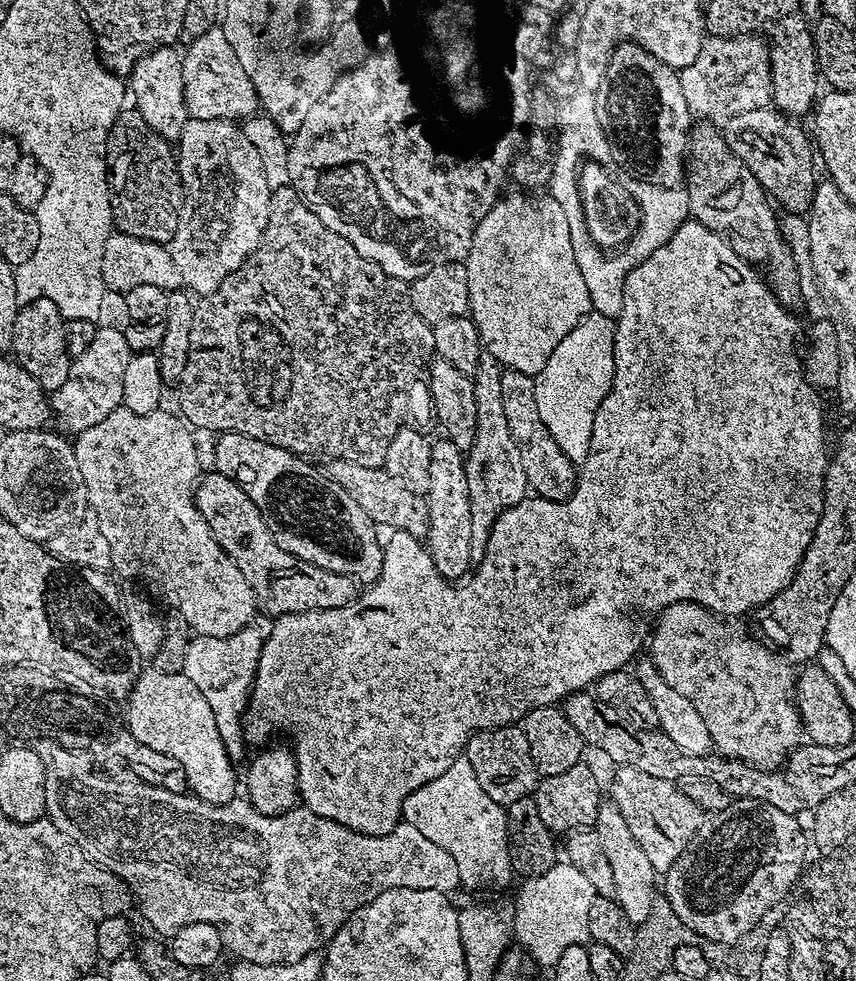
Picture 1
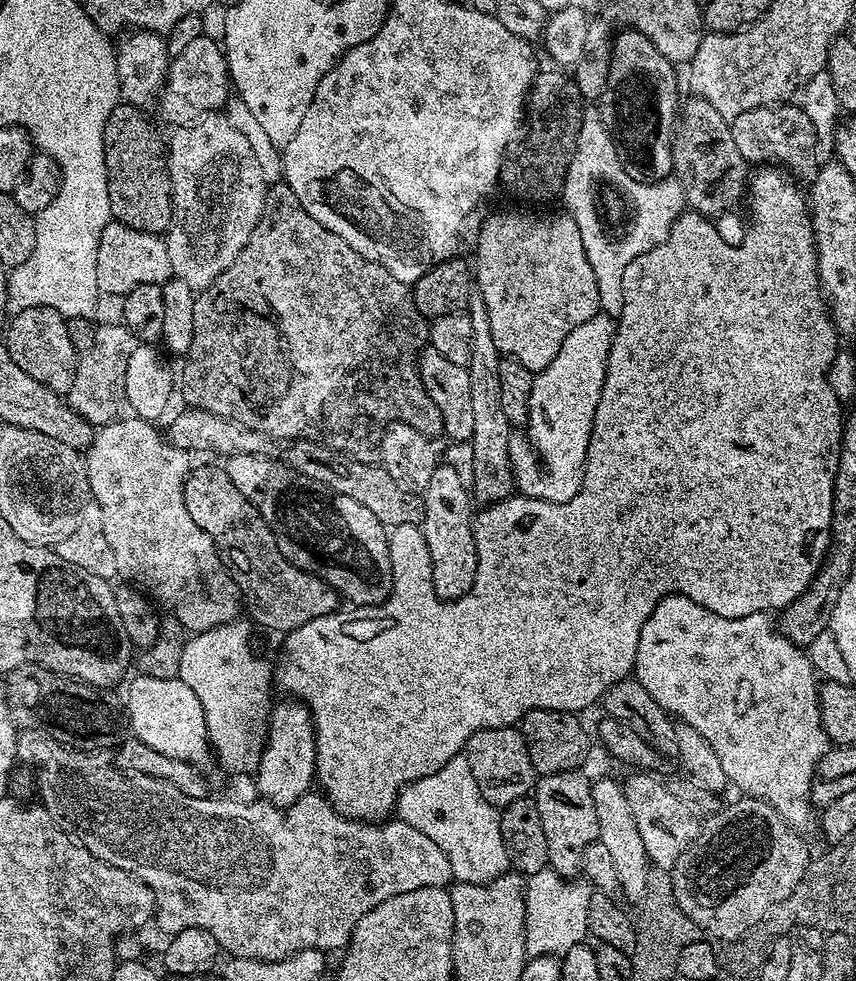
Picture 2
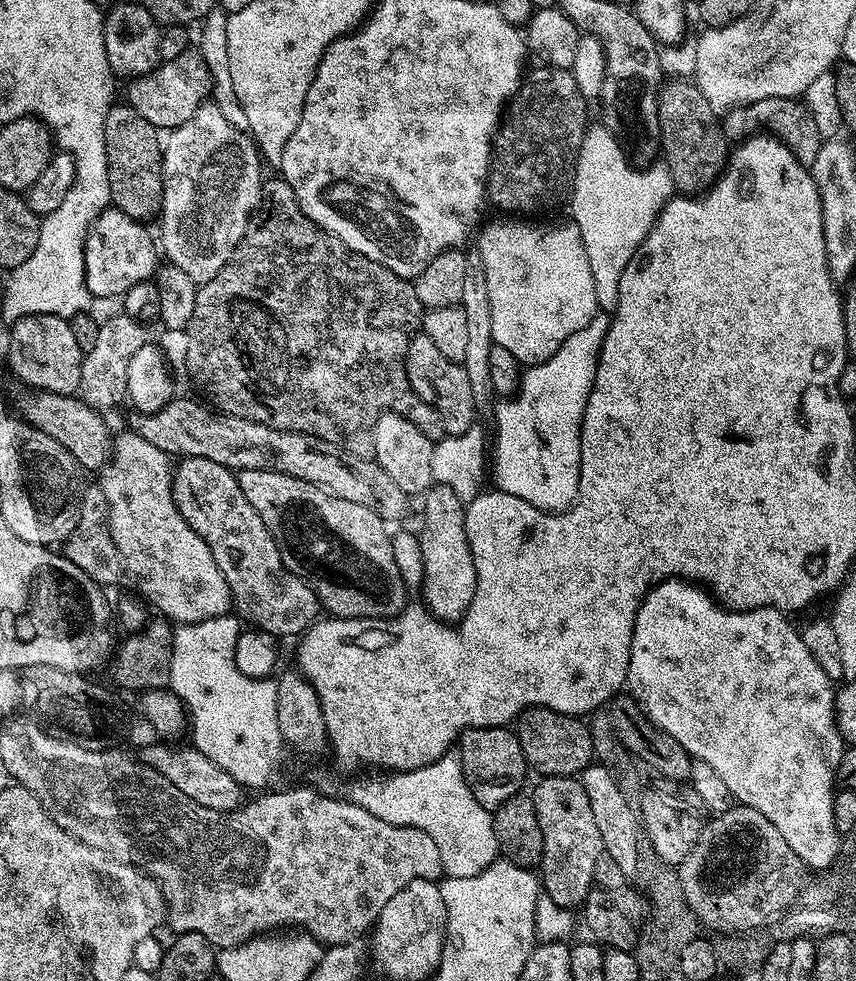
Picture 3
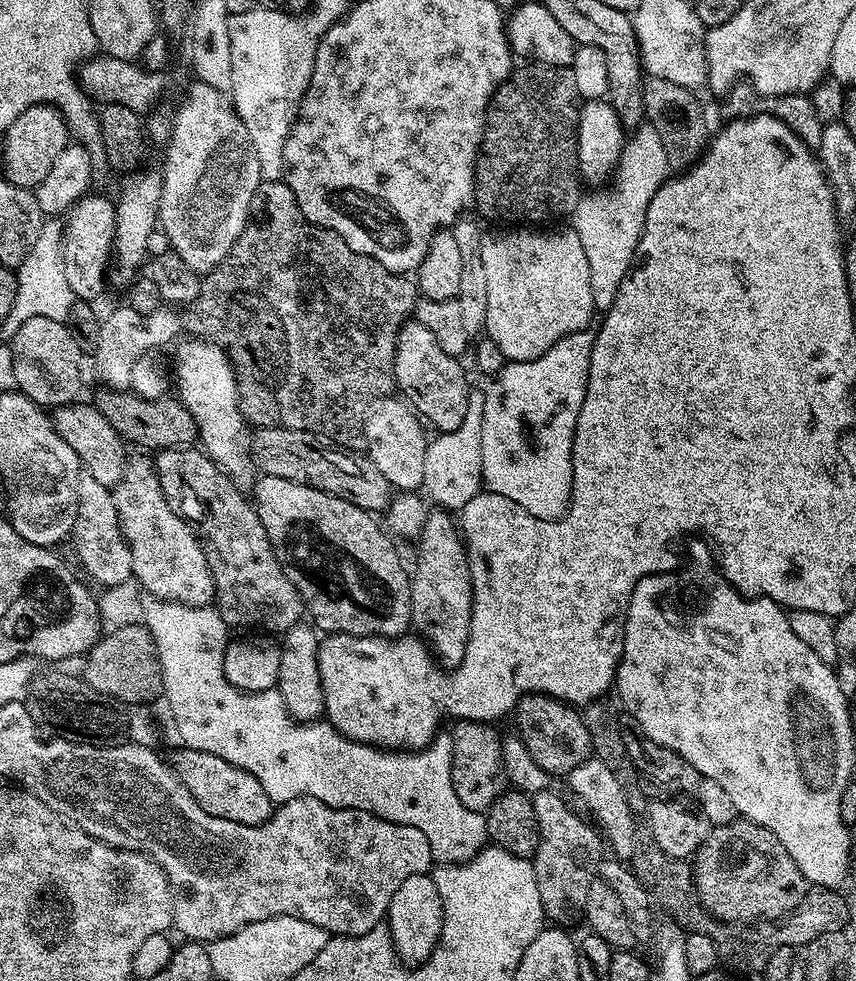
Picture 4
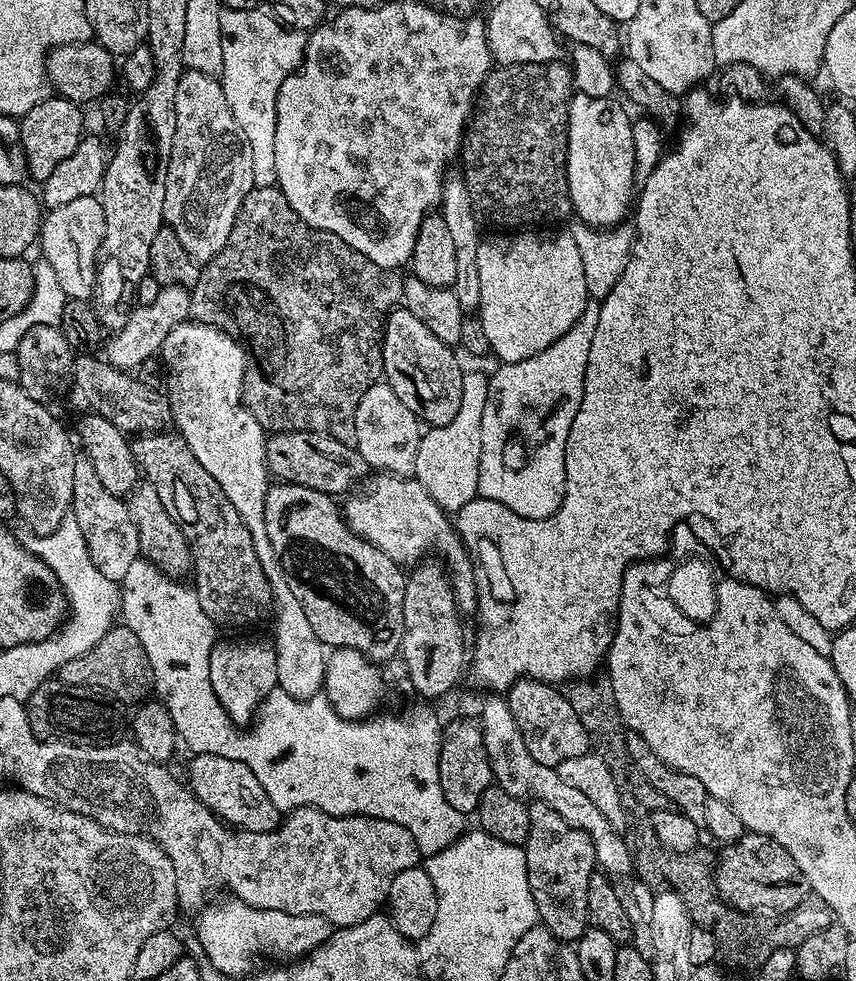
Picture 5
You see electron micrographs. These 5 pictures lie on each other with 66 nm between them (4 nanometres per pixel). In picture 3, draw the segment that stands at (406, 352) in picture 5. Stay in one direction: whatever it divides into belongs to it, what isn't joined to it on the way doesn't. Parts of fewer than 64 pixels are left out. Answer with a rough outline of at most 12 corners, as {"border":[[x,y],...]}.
{"border":[[413,336],[406,374],[449,436],[477,423],[463,363]]}

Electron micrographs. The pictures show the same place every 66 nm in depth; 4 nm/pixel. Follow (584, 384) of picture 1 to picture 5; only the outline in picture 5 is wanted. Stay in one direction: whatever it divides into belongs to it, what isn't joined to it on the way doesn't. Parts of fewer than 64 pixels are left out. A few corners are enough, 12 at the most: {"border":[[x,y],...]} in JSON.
{"border":[[600,305],[500,364],[478,493],[545,520],[568,488]]}

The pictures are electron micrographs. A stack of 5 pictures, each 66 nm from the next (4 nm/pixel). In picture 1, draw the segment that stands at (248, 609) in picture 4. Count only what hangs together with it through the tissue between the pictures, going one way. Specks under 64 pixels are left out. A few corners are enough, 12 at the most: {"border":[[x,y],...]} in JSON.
{"border":[[221,472],[196,509],[269,617],[341,608],[357,581],[282,550]]}

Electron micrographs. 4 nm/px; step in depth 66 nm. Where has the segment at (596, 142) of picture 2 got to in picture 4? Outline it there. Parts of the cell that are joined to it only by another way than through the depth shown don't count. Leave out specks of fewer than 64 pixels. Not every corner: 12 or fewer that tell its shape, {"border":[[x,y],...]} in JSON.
{"border":[[647,122],[625,141],[610,192],[570,218],[606,310],[671,171]]}

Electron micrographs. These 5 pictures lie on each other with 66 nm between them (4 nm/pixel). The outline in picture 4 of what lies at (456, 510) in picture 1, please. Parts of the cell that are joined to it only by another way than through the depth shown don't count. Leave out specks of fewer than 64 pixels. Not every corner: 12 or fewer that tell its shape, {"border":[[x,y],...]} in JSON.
{"border":[[432,510],[411,565],[412,624],[445,669],[466,654],[472,566]]}

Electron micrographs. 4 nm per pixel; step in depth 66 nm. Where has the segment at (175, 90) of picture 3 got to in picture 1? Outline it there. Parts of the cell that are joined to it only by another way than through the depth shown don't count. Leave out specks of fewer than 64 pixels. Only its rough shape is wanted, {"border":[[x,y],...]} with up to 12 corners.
{"border":[[211,28],[183,49],[185,108],[194,120],[244,122],[256,91]]}

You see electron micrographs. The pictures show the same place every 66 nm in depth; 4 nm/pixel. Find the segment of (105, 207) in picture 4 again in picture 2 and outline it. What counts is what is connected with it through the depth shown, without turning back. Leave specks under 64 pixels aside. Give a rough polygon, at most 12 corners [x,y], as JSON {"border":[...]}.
{"border":[[102,230],[96,287],[122,298],[172,276],[159,235]]}

